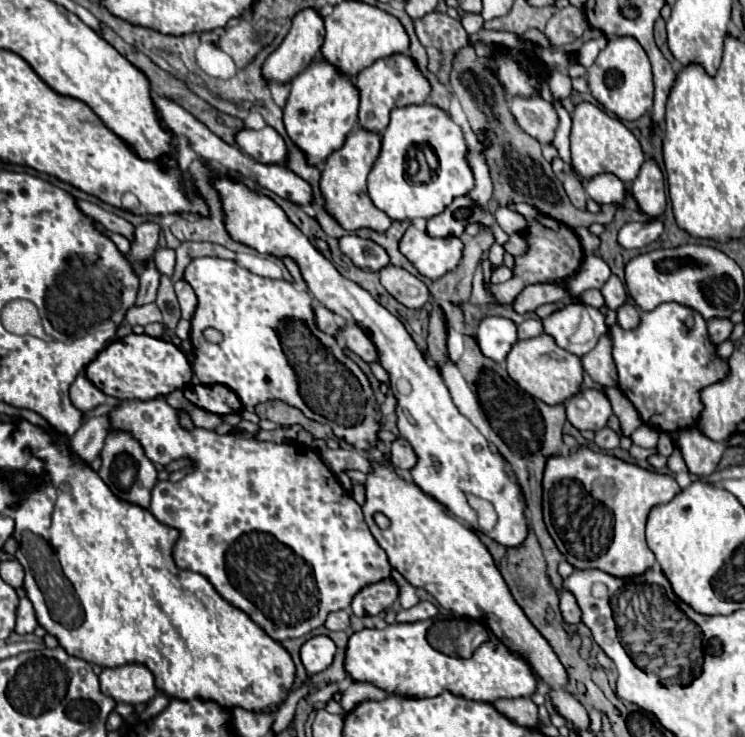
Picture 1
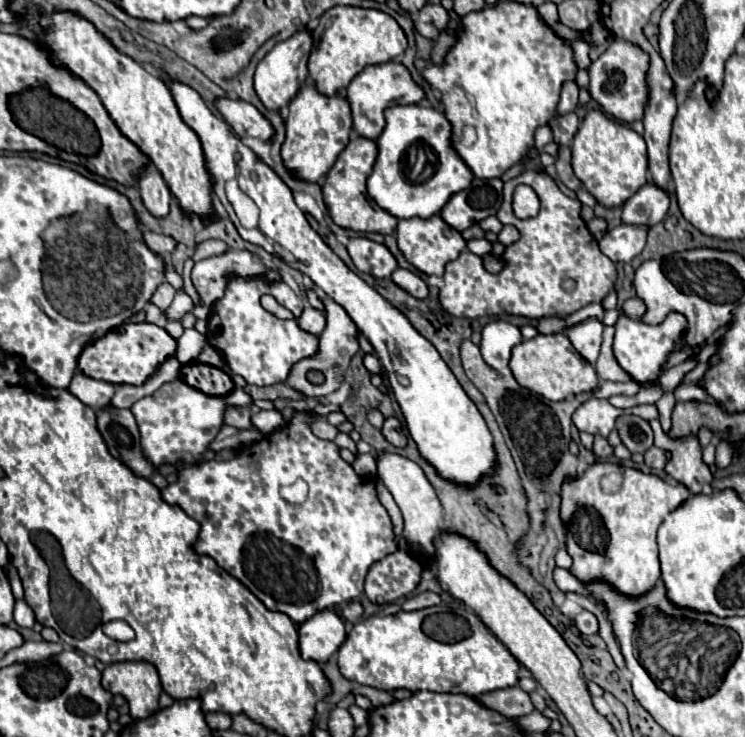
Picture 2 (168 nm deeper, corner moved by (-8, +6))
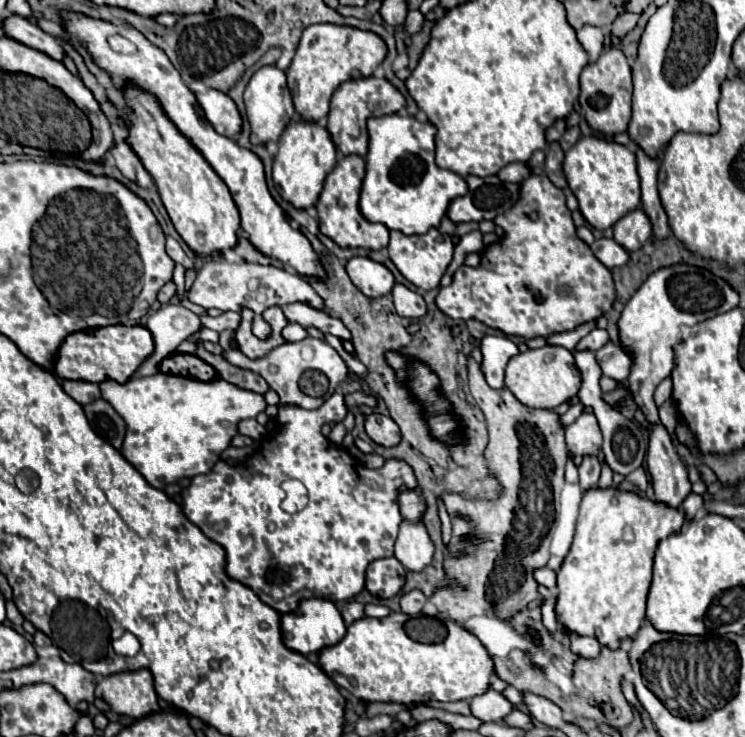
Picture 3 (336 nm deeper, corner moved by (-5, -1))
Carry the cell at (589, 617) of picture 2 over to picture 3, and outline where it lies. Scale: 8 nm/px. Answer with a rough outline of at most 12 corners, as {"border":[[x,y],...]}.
{"border":[[571,638],[571,652],[593,660],[601,652],[597,638]]}

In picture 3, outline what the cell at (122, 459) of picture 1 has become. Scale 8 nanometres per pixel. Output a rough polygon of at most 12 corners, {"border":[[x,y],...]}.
{"border":[[107,400],[85,404],[91,428],[121,450],[125,422]]}

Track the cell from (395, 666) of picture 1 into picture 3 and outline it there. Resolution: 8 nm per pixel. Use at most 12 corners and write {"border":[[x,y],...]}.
{"border":[[409,616],[355,620],[319,666],[363,702],[487,692],[493,662],[453,620],[443,642]]}

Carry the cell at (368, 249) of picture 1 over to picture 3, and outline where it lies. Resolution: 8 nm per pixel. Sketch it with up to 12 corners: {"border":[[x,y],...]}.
{"border":[[351,258],[347,274],[369,298],[389,296],[393,274],[371,258]]}

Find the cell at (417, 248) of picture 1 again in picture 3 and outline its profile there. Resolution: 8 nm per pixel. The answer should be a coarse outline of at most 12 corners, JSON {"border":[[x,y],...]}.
{"border":[[391,230],[389,258],[417,288],[439,286],[451,236]]}

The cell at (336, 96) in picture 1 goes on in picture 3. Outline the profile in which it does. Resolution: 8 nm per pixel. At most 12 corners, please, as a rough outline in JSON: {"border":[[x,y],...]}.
{"border":[[291,120],[273,182],[299,210],[315,206],[337,148],[325,128]]}

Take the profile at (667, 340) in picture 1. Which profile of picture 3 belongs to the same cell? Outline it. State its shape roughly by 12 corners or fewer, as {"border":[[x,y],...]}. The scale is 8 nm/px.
{"border":[[611,342],[595,352],[603,374],[625,380],[631,356]]}

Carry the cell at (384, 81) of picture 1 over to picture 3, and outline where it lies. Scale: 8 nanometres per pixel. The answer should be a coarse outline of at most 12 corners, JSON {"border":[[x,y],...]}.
{"border":[[385,78],[341,84],[325,128],[343,156],[367,154],[367,118],[405,98]]}

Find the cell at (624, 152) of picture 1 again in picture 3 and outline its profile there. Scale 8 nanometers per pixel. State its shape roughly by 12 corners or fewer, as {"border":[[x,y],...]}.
{"border":[[579,138],[563,172],[597,230],[639,206],[635,154]]}

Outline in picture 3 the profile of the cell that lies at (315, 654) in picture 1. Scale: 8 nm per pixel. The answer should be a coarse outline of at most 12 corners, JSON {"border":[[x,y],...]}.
{"border":[[301,600],[281,616],[283,644],[317,654],[345,636],[337,606]]}

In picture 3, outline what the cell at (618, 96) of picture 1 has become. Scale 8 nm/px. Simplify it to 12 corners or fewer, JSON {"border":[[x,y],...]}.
{"border":[[609,48],[581,72],[581,114],[595,132],[625,132],[631,68]]}

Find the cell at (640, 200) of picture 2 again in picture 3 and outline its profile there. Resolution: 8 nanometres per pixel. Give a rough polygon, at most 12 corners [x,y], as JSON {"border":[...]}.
{"border":[[641,208],[613,226],[613,240],[627,252],[639,250],[651,236]]}

